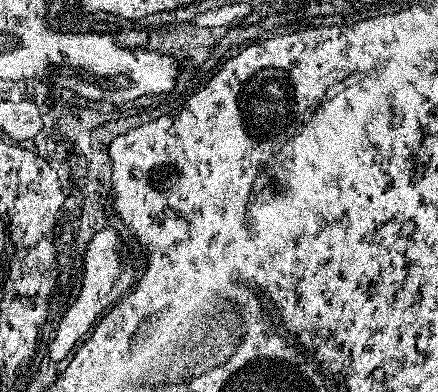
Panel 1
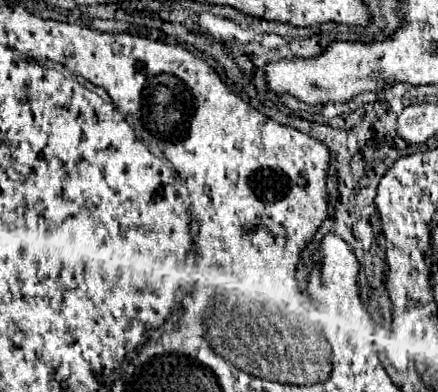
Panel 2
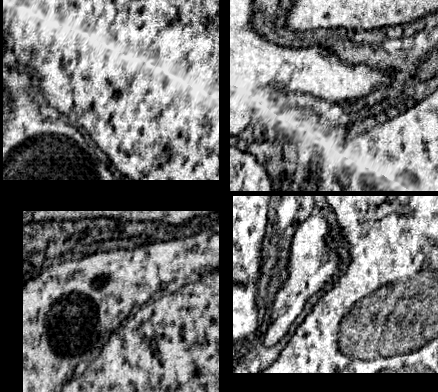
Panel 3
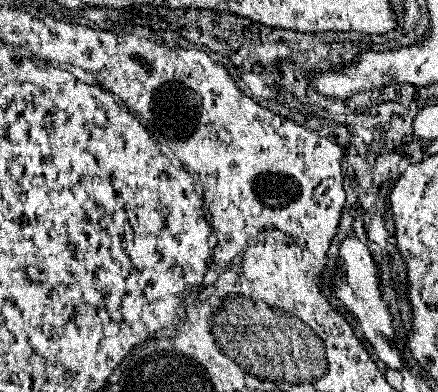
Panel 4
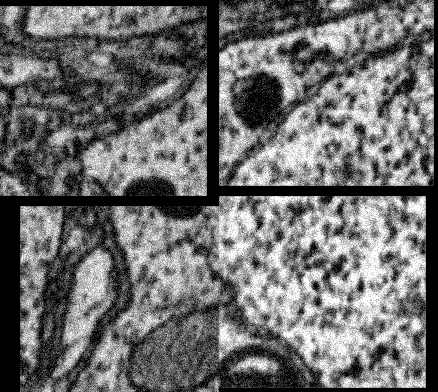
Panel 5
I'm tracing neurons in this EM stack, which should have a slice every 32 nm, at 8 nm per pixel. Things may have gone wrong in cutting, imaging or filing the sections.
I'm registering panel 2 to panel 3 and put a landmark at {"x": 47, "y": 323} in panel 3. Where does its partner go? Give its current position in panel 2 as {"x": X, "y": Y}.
{"x": 190, "y": 106}

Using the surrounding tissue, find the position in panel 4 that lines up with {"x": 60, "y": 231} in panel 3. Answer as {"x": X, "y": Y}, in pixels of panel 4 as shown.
{"x": 187, "y": 17}

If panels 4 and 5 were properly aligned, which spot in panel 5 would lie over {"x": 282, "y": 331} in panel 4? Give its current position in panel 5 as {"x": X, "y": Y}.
{"x": 175, "y": 340}

